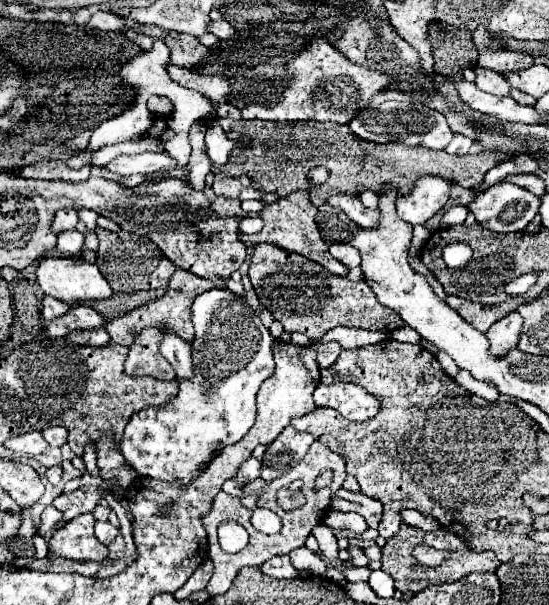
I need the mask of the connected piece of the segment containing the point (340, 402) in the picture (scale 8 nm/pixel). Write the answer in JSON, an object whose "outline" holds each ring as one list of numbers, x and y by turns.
{"outline":[[318,384,314,390,314,404,328,406,338,410,348,420,368,420,374,418,380,410,380,402,376,396,368,394,364,388,356,384]]}

